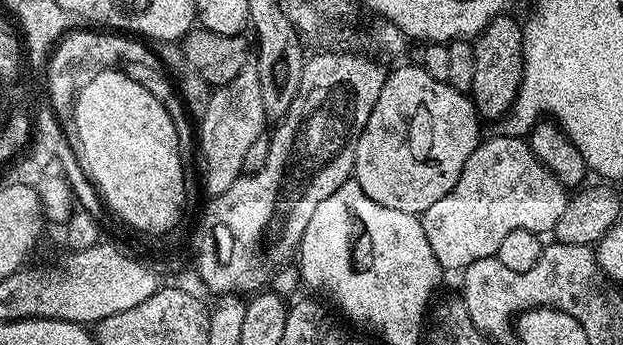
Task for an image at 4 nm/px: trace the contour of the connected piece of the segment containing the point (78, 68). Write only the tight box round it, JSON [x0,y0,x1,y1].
[43,29,158,116]

